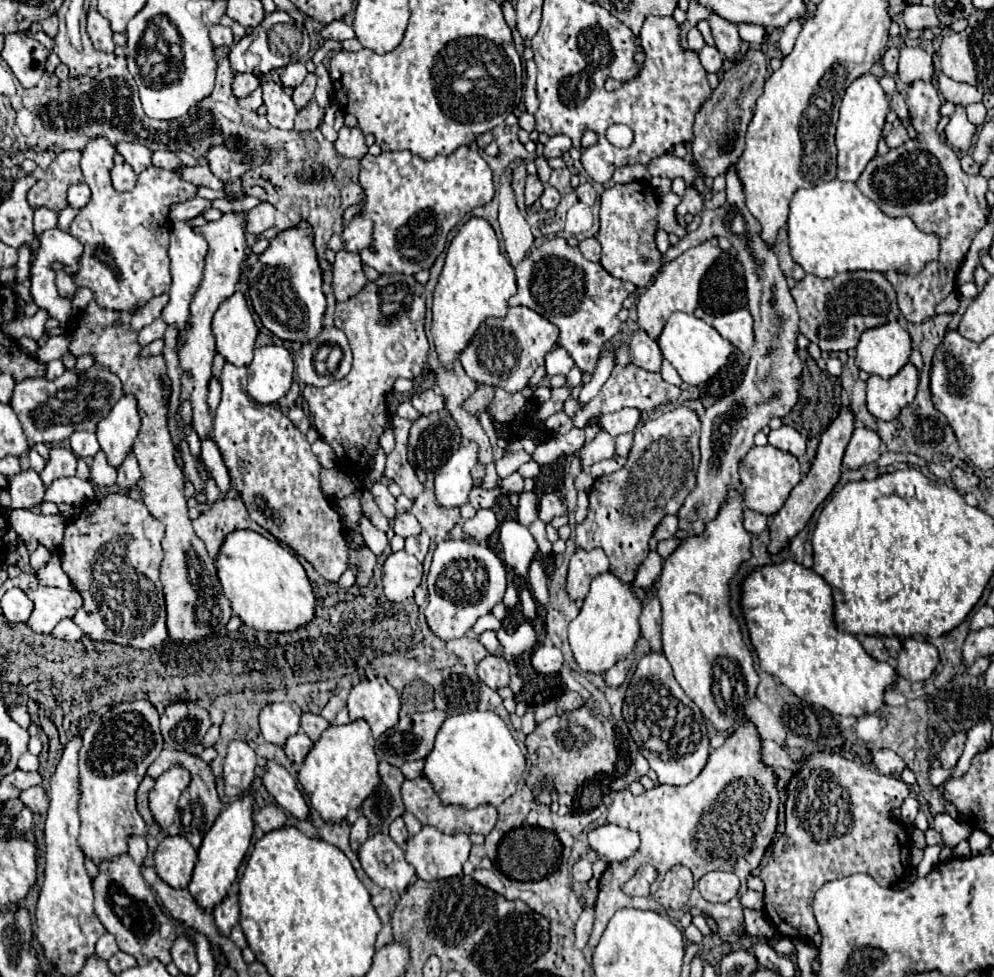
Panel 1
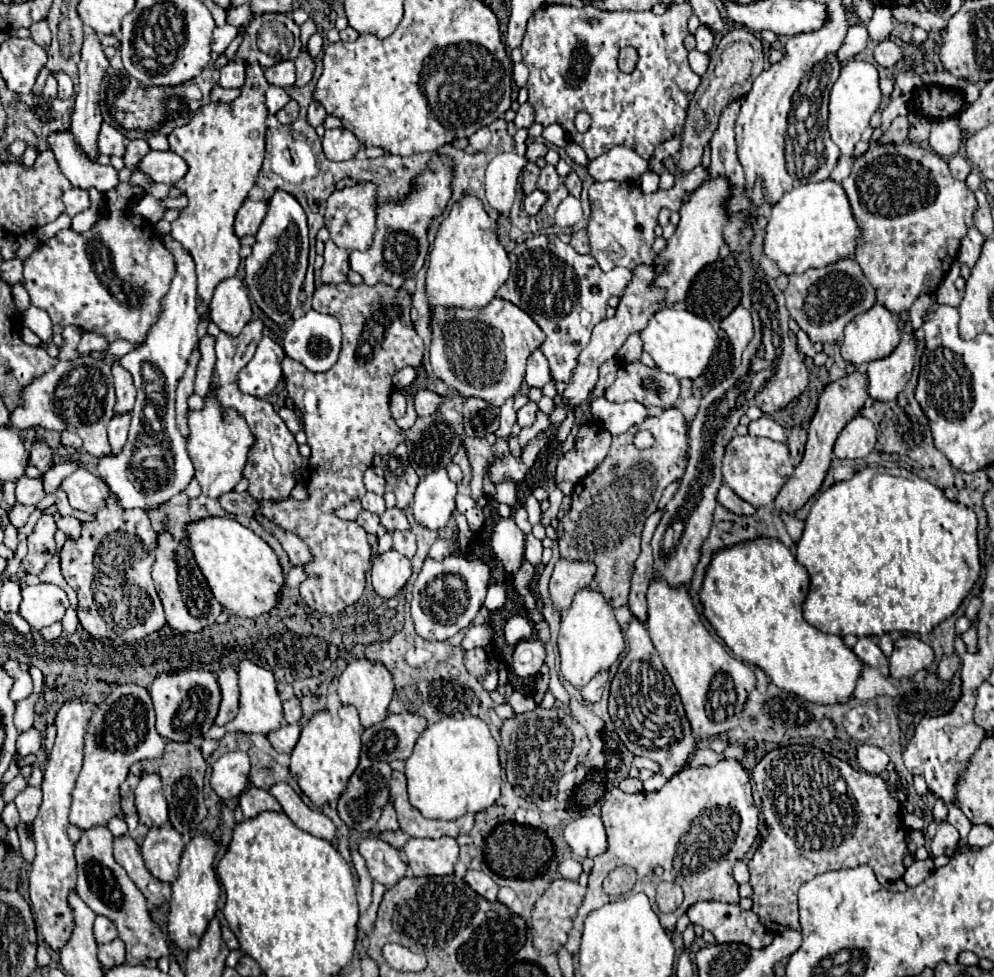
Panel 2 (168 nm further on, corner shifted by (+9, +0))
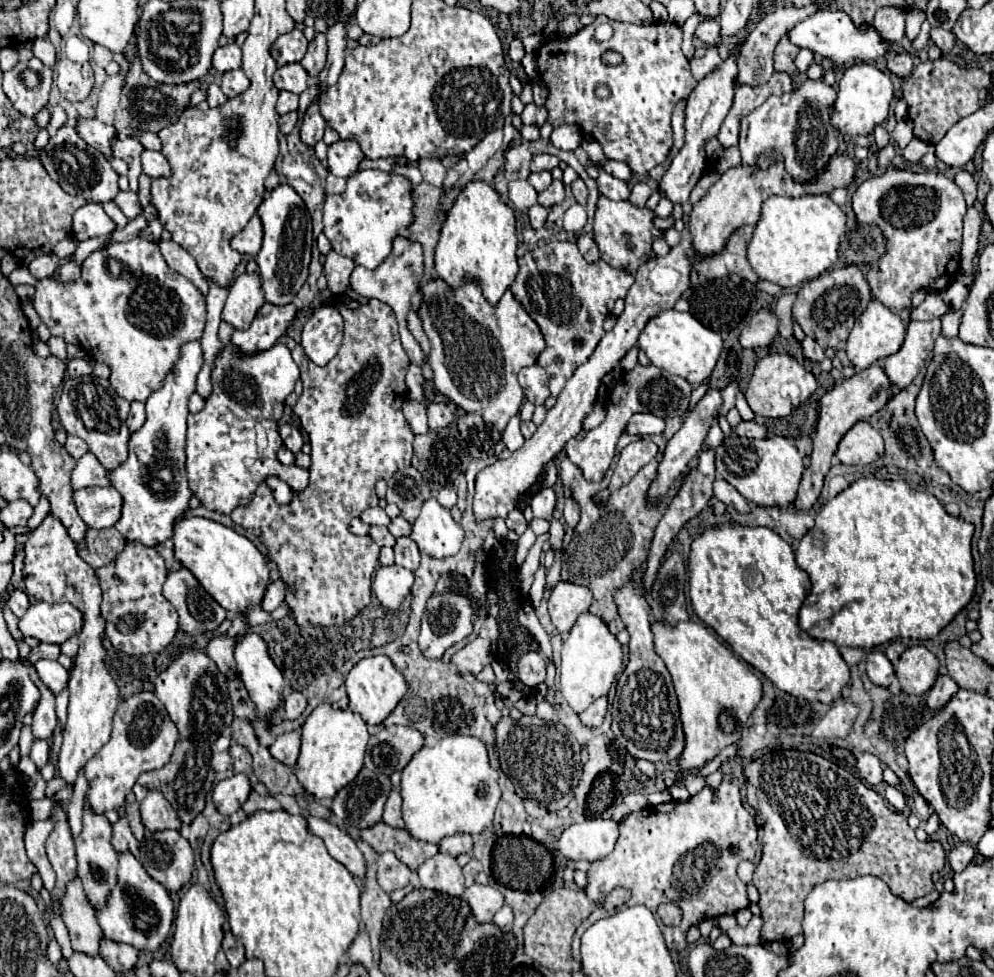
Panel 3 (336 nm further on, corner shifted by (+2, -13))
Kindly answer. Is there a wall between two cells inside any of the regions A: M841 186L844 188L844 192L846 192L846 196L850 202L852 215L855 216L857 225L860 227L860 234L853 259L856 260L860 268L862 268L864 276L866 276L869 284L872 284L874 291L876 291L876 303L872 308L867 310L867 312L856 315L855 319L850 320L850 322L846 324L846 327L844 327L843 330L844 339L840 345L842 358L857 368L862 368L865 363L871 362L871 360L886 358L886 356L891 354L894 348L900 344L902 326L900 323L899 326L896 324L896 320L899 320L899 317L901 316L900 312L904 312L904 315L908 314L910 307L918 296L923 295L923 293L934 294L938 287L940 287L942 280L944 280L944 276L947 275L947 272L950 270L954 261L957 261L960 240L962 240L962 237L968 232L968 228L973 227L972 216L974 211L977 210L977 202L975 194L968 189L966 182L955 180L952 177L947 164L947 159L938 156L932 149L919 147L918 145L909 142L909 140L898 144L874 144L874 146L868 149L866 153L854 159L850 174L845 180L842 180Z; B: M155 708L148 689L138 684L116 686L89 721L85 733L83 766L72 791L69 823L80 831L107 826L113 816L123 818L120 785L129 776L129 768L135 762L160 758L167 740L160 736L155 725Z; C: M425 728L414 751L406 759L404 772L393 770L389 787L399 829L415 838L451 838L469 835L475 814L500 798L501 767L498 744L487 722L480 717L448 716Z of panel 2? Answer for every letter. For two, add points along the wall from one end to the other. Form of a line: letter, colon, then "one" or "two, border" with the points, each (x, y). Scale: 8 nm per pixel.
A: two, border (876, 303), (881, 303), (898, 317)
B: one
C: two, border (403, 772), (408, 800), (424, 816), (449, 820), (467, 812), (474, 814)

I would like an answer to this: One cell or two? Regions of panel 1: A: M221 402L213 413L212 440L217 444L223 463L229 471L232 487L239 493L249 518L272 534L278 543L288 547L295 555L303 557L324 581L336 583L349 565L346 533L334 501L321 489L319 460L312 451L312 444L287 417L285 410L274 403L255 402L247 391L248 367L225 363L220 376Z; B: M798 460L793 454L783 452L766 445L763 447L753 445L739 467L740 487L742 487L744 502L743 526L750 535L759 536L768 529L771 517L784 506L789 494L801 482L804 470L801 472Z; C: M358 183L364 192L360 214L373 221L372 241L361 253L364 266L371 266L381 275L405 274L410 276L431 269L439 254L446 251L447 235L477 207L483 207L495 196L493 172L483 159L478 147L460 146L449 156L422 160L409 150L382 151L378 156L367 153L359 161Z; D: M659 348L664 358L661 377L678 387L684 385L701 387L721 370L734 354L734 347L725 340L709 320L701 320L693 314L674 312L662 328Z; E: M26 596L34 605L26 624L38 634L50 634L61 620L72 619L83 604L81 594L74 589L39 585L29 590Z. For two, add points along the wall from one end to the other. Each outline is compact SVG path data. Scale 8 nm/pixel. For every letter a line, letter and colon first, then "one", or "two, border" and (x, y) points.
A: one
B: two, border (744, 507), (746, 506), (754, 511), (758, 511), (770, 518)
C: one
D: two, border (664, 361), (667, 360), (674, 367), (684, 384)
E: one

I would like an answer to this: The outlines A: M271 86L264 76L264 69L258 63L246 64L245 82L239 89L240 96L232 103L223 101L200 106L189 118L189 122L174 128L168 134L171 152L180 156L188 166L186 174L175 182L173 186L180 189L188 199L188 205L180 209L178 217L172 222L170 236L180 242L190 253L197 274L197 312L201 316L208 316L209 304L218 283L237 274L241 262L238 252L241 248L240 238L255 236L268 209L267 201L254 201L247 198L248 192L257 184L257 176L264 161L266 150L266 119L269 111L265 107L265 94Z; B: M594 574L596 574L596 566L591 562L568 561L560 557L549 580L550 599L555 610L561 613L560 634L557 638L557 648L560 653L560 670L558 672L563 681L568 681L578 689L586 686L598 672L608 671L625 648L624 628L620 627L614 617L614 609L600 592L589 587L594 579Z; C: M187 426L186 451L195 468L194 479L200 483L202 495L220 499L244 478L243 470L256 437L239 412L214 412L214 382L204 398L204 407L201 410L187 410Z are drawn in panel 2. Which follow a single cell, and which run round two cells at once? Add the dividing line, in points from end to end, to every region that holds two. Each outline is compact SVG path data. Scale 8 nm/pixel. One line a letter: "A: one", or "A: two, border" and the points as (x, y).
A: two, border (247, 198), (239, 206), (233, 221), (233, 232), (238, 239)
B: two, border (588, 587), (580, 589), (573, 596), (569, 607), (561, 613)
C: one

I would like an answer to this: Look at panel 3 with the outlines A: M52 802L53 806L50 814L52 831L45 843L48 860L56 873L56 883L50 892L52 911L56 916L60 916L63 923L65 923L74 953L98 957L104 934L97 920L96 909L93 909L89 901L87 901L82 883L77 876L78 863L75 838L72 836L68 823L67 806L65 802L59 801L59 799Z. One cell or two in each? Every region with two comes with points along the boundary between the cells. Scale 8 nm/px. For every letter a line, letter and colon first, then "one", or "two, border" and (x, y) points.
A: two, border (77, 878), (74, 878), (66, 886), (61, 902), (61, 916)

